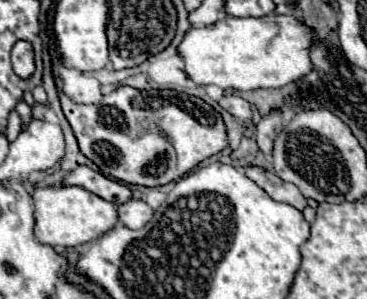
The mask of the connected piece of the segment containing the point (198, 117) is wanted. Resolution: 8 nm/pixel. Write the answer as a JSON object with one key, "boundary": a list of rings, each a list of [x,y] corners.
{"boundary":[[[57,80],[62,110],[78,138],[78,146],[104,176],[126,184],[162,186],[182,178],[202,160],[228,146],[222,116],[200,98],[172,90],[116,88],[100,104],[82,106],[62,92],[61,80]]]}

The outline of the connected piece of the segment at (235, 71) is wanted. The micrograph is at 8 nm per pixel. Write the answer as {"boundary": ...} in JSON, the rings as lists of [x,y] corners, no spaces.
{"boundary":[[[268,14],[262,18],[228,18],[216,22],[210,28],[190,28],[178,46],[180,56],[186,62],[186,74],[200,86],[220,86],[222,90],[256,90],[256,88],[282,88],[312,70],[310,50],[314,46],[316,30],[306,26],[296,16]]]}

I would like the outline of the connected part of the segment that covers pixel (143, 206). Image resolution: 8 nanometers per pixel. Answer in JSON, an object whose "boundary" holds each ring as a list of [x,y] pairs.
{"boundary":[[[130,200],[118,206],[118,216],[120,222],[126,224],[128,228],[142,228],[146,226],[146,222],[150,222],[150,218],[154,216],[154,210],[144,202],[144,200]]]}

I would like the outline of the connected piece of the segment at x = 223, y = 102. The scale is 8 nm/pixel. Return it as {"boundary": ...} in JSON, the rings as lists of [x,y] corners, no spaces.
{"boundary":[[[222,96],[218,100],[218,104],[228,110],[232,116],[240,118],[240,120],[250,120],[252,118],[252,110],[250,110],[250,104],[238,96]]]}

